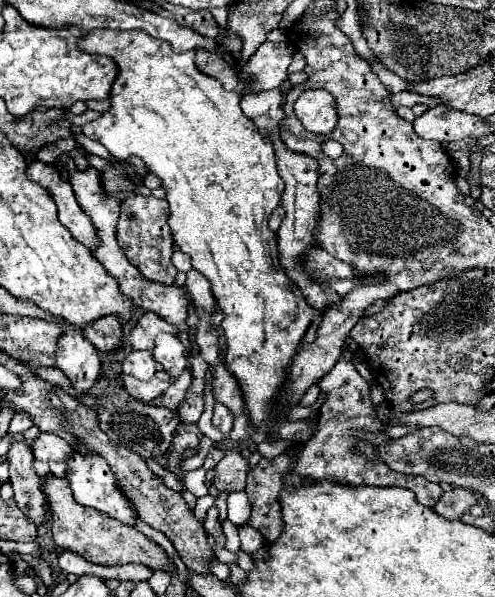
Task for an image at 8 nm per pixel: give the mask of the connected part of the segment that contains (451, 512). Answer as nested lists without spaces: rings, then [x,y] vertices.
[[[452,488],[450,492],[442,494],[442,498],[434,506],[434,510],[438,516],[442,516],[446,520],[460,520],[460,516],[466,514],[468,508],[472,504],[476,504],[476,500],[478,500],[478,494],[474,494],[472,490]]]

